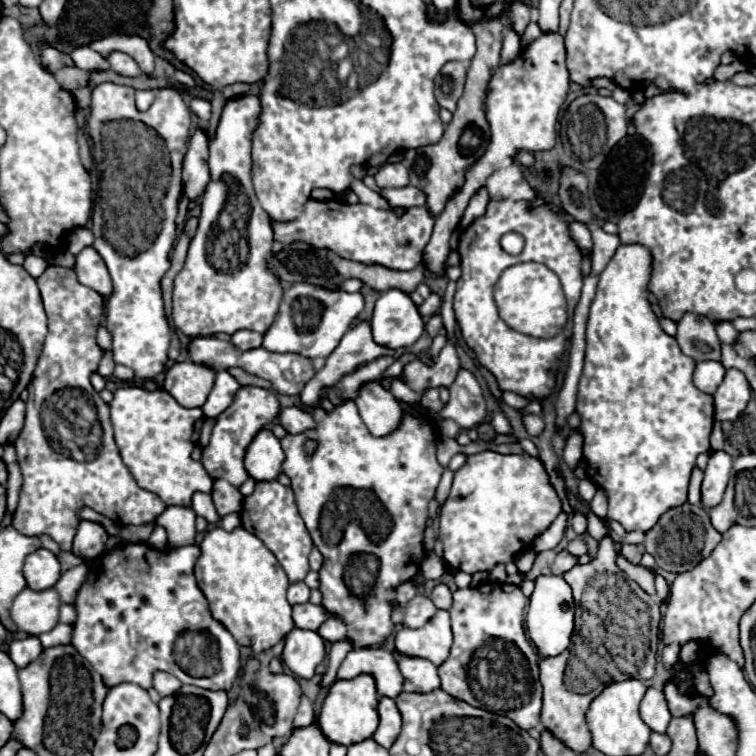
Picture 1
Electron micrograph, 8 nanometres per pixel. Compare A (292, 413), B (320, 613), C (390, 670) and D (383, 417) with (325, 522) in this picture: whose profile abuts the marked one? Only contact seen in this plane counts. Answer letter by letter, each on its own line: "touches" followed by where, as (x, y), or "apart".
A: touches (304, 429)
B: touches (329, 618)
C: touches (367, 645)
D: touches (367, 427)

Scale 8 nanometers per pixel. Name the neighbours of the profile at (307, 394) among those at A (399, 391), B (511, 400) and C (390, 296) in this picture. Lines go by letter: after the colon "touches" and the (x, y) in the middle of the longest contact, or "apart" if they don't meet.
A: apart
B: apart
C: touches (376, 341)

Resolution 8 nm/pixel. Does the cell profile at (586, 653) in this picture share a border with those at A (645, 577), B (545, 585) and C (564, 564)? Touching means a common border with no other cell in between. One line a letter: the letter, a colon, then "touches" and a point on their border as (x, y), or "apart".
A: touches (632, 579)
B: touches (574, 619)
C: touches (569, 570)

